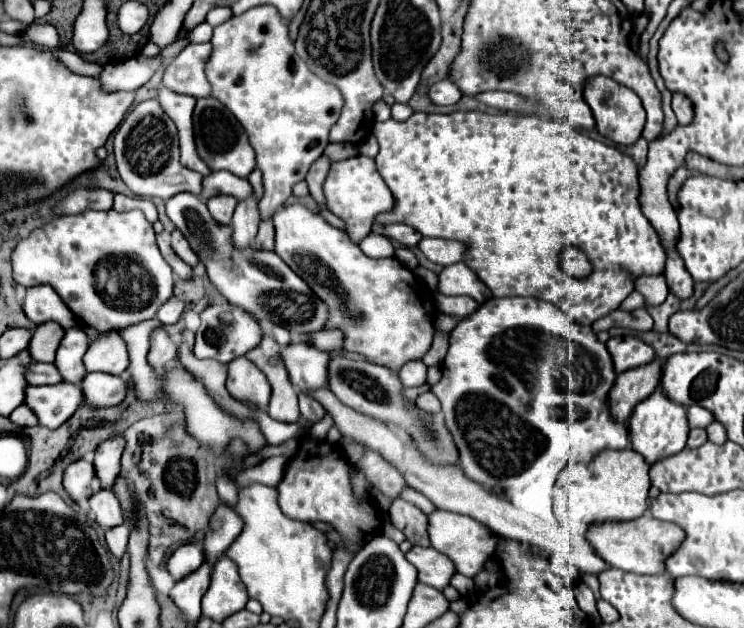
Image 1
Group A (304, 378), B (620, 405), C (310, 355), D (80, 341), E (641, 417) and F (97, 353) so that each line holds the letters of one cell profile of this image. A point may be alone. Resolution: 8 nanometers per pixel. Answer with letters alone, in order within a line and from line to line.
A C
B
D
E
F

